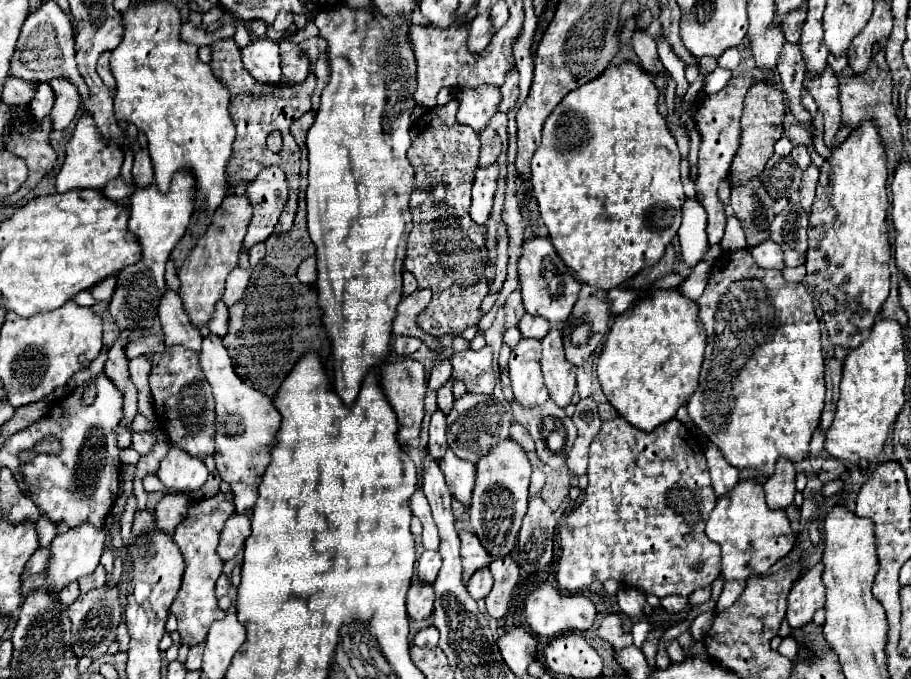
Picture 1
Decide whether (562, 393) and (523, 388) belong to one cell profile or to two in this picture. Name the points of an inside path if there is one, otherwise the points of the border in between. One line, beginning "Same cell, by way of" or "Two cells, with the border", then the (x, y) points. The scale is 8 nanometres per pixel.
Two cells, with the border (540, 340), (540, 366), (545, 380), (545, 387), (548, 388), (548, 392), (551, 399)

